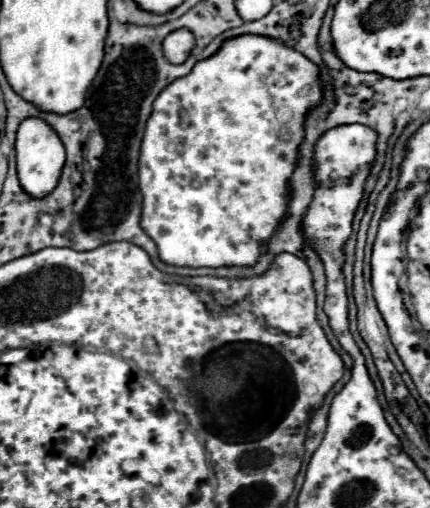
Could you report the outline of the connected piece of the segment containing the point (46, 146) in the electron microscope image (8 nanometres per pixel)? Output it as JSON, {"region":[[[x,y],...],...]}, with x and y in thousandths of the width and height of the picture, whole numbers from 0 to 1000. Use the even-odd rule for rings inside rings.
{"region":[[[79,230],[47,242],[47,254],[37,262],[37,333],[56,380],[65,380],[70,388],[107,388],[112,380],[121,380],[121,372],[135,364],[149,313],[149,285],[112,242]]]}

